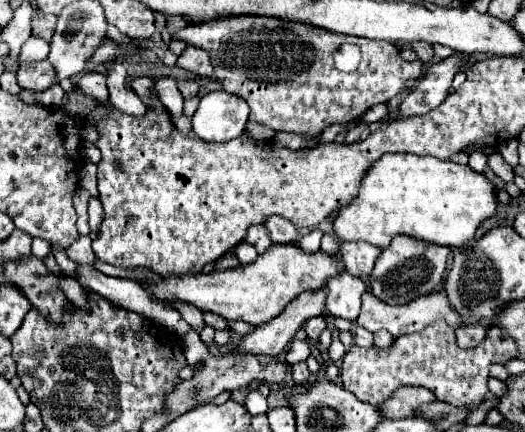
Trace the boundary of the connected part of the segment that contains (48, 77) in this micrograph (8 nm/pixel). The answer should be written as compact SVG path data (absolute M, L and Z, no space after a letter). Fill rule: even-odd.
M48 60L42 62L20 62L18 70L16 70L16 82L20 84L20 88L32 90L32 92L44 92L54 84L56 72L50 66Z

